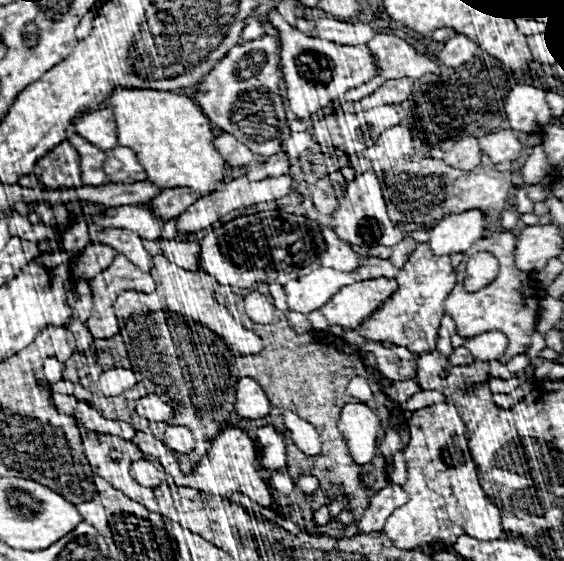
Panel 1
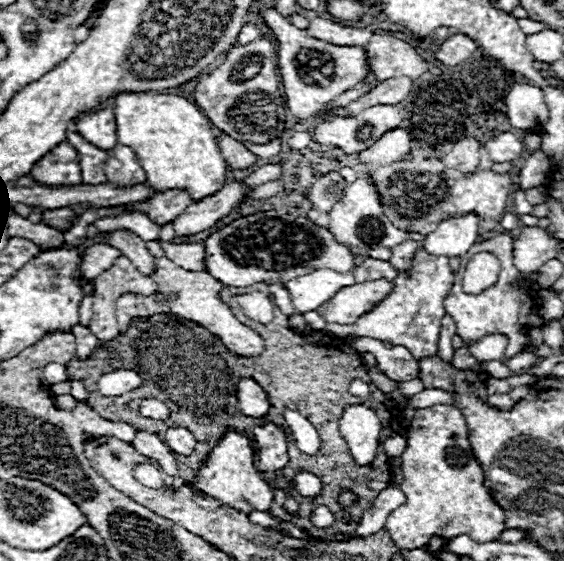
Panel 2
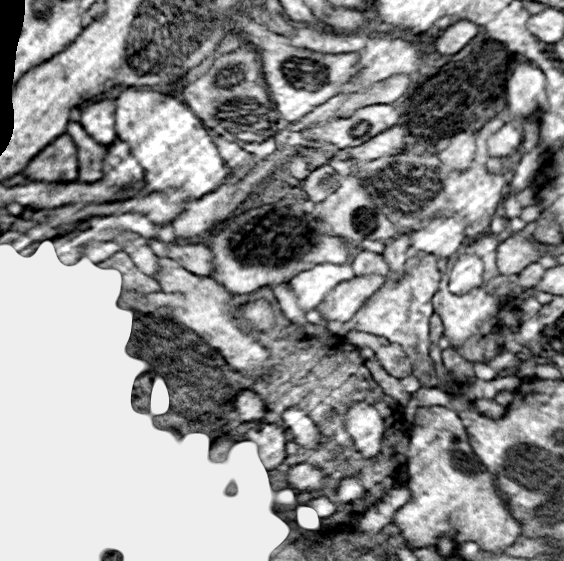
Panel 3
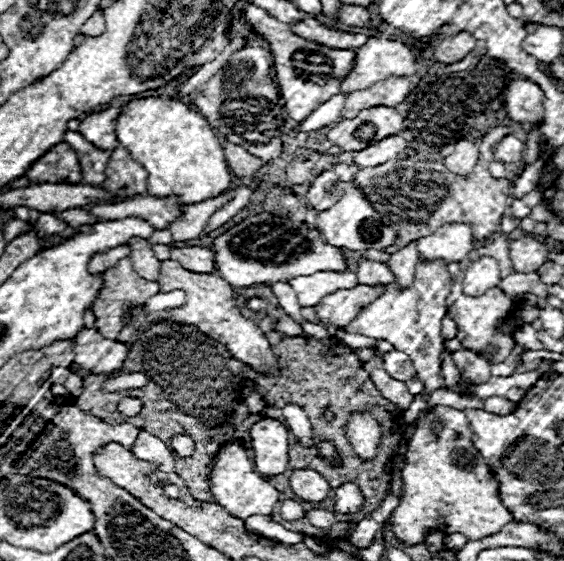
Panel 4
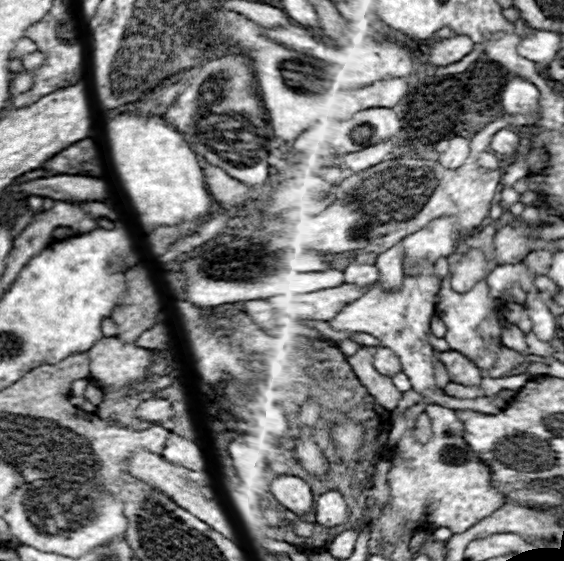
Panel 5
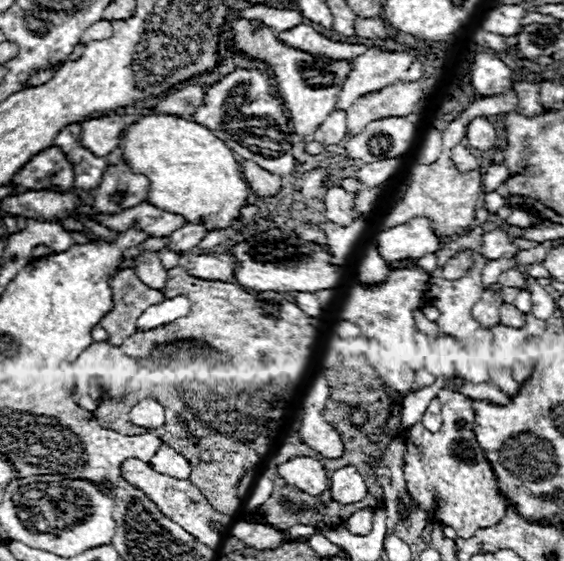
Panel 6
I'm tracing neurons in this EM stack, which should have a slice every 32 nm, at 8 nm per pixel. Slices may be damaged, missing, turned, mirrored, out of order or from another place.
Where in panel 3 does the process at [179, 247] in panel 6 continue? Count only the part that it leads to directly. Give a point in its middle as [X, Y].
[200, 214]

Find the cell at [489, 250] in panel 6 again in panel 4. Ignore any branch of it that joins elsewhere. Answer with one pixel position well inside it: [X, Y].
[528, 254]

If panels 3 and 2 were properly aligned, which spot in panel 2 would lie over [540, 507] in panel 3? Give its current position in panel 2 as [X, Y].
[528, 495]

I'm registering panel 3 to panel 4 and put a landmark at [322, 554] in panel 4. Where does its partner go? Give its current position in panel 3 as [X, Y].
[321, 544]

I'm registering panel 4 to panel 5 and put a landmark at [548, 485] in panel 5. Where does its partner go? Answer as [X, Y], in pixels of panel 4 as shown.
[556, 499]

